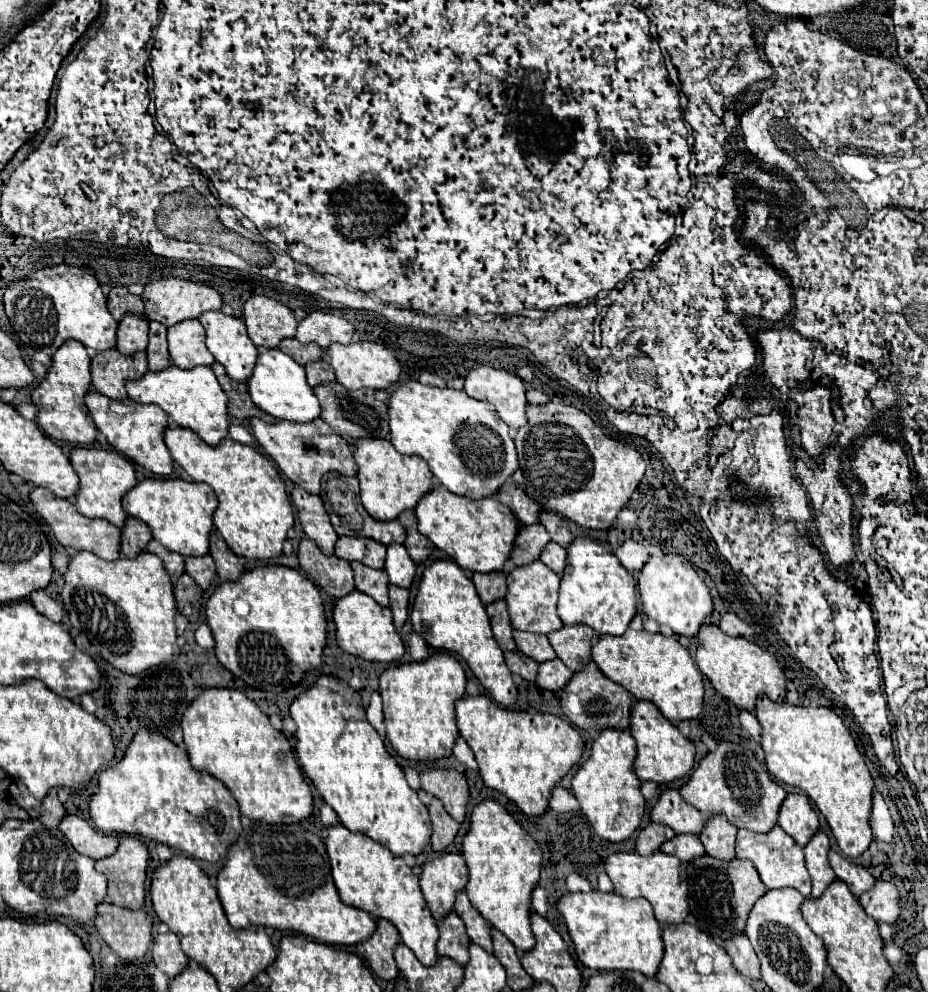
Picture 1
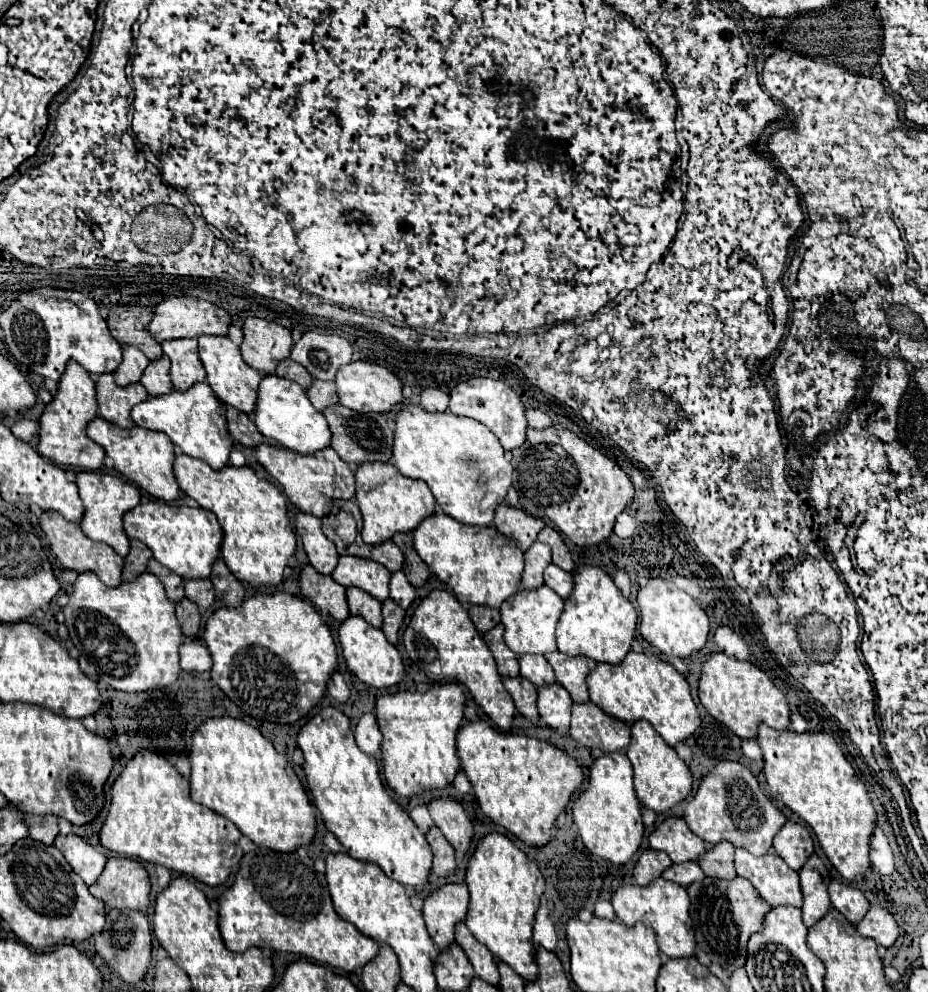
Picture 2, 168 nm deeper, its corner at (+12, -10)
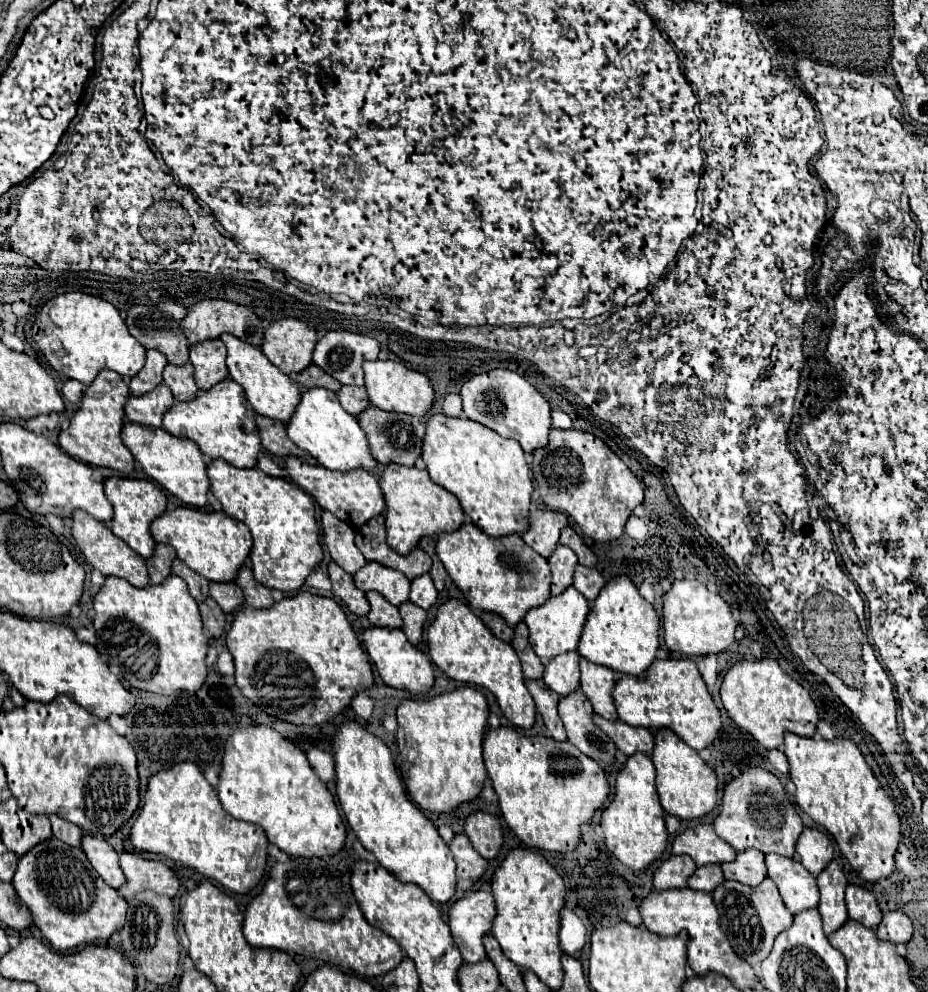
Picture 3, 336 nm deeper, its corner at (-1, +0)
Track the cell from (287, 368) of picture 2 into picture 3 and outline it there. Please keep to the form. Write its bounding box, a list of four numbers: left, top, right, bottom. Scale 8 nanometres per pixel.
[296,365,340,391]

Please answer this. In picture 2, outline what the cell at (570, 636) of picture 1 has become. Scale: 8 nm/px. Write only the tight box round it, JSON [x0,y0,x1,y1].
[545,651,589,703]

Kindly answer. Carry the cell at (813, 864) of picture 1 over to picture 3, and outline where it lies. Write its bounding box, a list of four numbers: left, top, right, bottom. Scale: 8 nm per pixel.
[816,861,848,933]

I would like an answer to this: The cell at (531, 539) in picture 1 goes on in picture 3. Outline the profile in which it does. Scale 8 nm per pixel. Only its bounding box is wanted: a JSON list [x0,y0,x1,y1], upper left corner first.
[548,543,578,595]

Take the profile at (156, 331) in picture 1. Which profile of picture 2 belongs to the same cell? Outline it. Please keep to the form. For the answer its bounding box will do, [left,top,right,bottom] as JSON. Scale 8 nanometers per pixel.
[141,357,173,397]

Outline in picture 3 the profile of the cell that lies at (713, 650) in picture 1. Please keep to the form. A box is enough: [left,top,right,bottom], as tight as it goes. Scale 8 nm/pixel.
[720,659,818,747]

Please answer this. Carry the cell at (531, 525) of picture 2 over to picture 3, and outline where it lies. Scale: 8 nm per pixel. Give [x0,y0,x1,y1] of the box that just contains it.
[522,509,568,557]

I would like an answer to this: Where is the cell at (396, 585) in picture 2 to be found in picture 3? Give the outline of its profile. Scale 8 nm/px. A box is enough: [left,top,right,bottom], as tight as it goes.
[410,573,438,609]

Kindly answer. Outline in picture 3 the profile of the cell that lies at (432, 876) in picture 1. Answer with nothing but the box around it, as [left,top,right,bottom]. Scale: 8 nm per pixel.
[448,891,496,961]

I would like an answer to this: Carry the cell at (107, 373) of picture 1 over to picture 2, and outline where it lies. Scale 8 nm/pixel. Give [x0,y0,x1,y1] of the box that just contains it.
[97,375,149,429]

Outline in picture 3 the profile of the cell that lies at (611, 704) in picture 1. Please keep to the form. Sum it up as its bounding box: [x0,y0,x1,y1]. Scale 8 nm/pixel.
[592,713,654,755]

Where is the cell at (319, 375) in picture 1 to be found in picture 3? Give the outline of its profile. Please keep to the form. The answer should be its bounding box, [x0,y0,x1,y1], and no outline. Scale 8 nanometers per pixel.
[336,385,370,415]

